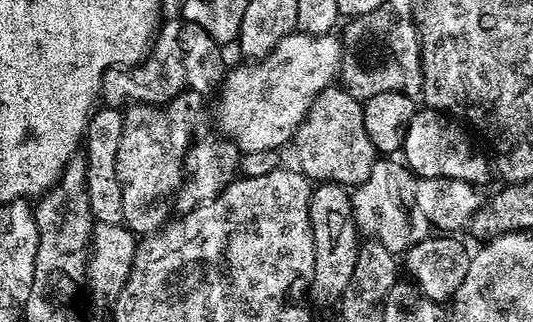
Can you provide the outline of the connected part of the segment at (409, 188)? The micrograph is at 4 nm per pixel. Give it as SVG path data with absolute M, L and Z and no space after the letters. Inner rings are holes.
M377 160L371 168L371 176L363 184L352 187L353 219L362 235L383 244L395 256L404 255L409 247L430 237L431 227L427 216L415 198L417 178L401 160Z

